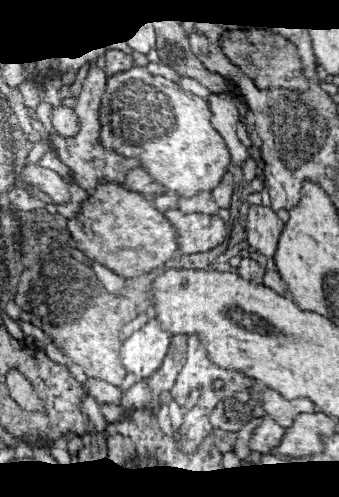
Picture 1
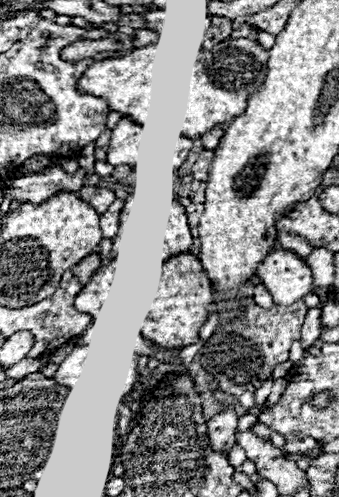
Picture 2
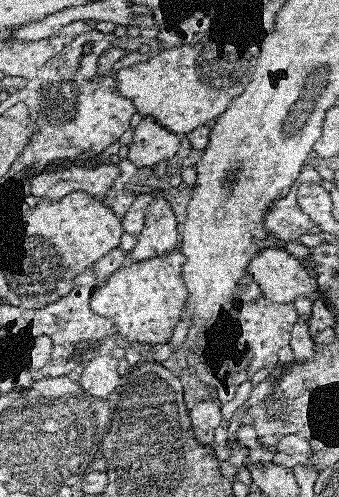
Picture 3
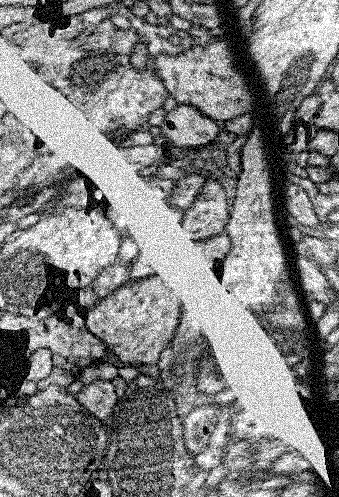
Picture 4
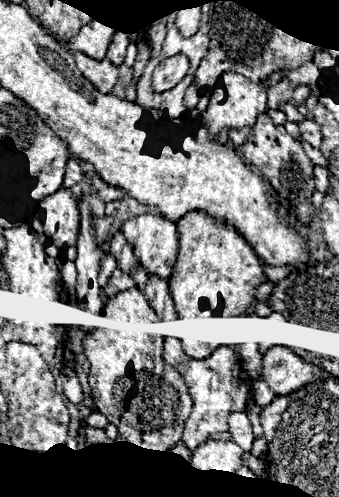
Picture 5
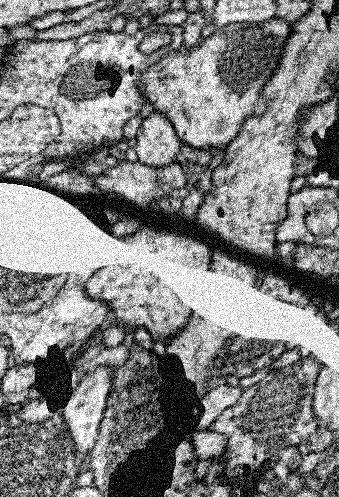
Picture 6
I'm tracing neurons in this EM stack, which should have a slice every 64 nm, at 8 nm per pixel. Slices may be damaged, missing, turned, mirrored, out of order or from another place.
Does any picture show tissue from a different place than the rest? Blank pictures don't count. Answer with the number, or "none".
none

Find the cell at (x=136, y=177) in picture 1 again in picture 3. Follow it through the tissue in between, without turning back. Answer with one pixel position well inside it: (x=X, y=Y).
(x=105, y=268)

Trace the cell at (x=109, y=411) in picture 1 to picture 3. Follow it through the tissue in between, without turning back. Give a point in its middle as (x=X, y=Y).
(x=323, y=317)

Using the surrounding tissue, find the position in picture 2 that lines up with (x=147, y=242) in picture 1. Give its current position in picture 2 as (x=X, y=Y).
(x=181, y=278)

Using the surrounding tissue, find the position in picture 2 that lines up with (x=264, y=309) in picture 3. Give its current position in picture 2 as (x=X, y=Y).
(x=276, y=311)

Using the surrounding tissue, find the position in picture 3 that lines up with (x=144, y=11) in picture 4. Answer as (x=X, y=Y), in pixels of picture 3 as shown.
(x=113, y=28)

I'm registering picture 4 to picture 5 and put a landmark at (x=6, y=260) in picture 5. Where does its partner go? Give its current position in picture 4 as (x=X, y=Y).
(x=132, y=72)

